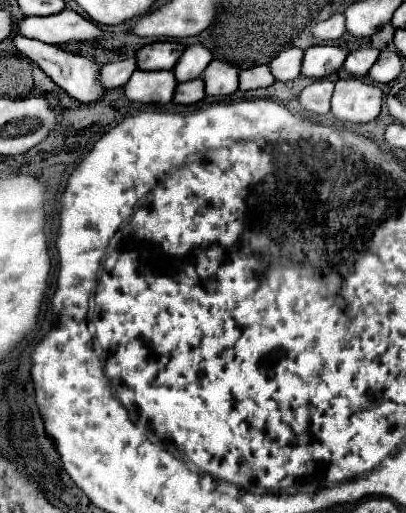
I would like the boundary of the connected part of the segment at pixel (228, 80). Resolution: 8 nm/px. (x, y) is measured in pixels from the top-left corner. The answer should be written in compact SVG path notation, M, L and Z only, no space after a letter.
M211 61L203 73L203 83L207 95L231 95L237 91L239 71L225 61Z

